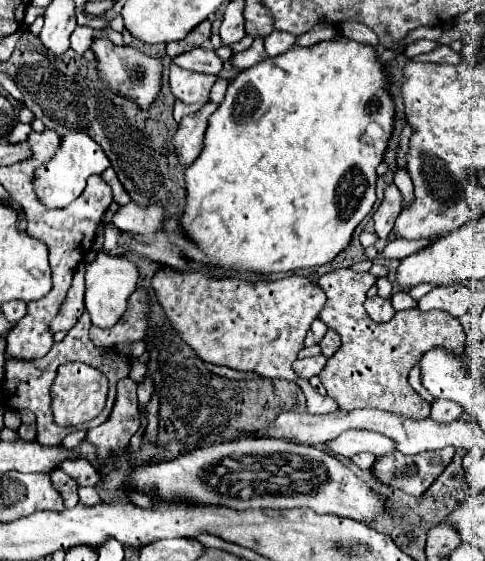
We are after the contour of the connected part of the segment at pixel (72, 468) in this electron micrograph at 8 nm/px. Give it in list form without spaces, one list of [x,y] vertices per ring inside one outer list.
[[[66,459],[58,467],[64,473],[68,473],[72,479],[76,479],[76,483],[80,483],[80,485],[92,485],[92,487],[96,487],[96,483],[100,481],[100,475],[94,469],[94,465],[90,465],[84,459],[78,459],[78,461],[68,461]]]

